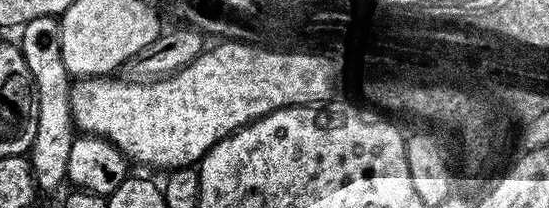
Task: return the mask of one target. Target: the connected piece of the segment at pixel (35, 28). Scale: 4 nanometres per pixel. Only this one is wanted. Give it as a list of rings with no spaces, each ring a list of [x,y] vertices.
[[[56,16],[33,17],[33,21],[23,24],[21,34],[23,36],[17,39],[17,45],[23,51],[25,65],[29,65],[39,104],[39,124],[29,152],[29,162],[31,170],[35,172],[36,184],[42,190],[44,187],[51,191],[54,187],[64,186],[69,149],[77,138],[71,118],[70,90],[73,85],[61,61],[61,29]]]

